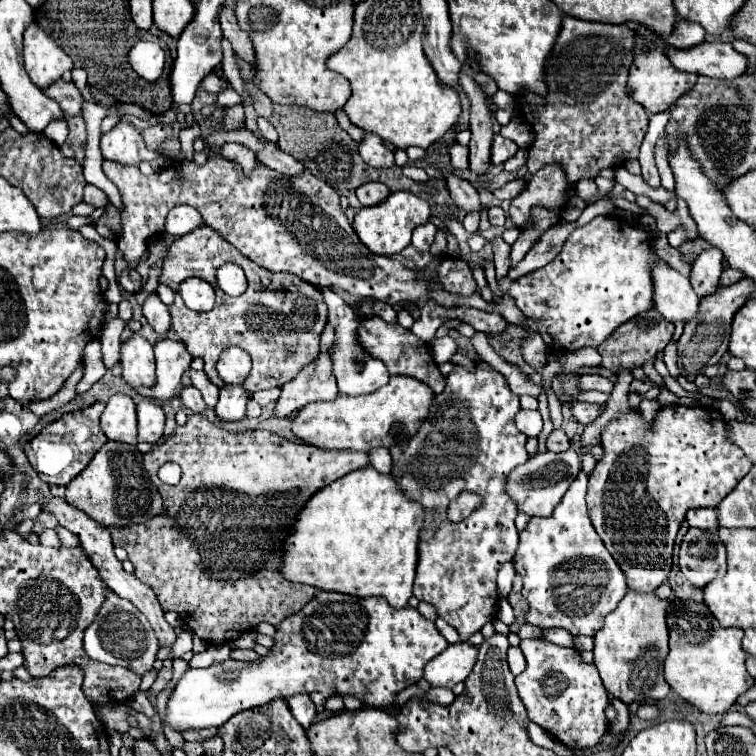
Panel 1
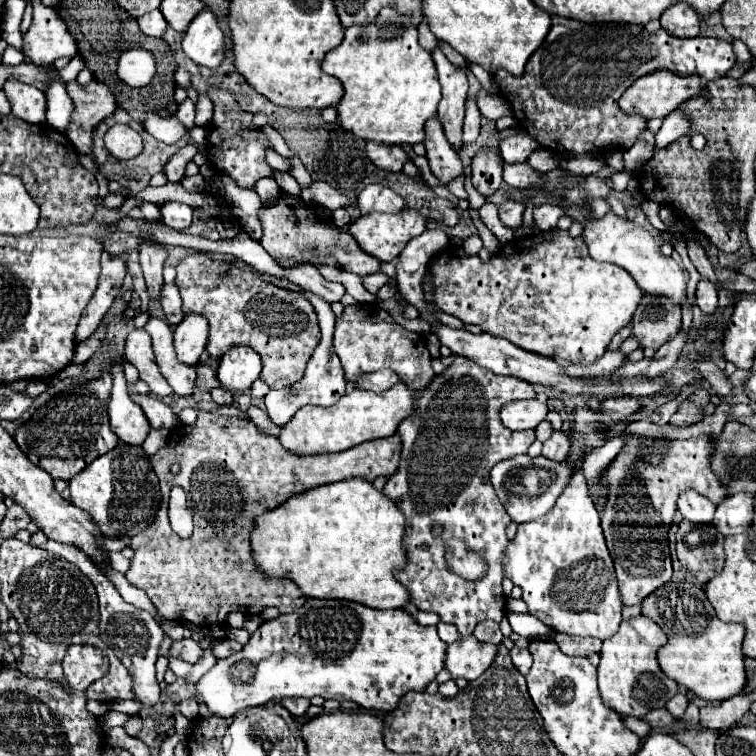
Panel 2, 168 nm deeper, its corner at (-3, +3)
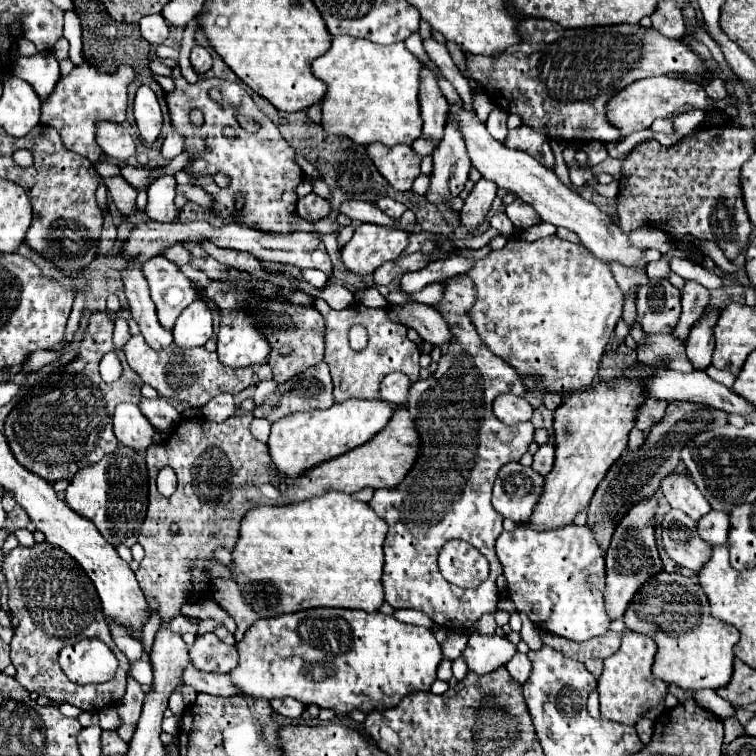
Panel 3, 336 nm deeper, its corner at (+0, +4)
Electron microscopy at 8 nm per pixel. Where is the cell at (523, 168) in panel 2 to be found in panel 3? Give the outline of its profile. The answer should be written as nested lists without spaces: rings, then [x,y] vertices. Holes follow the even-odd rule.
[[[460,109],[458,111],[458,123],[462,127],[462,135],[466,141],[470,161],[482,173],[484,179],[494,181],[498,187],[504,187],[506,191],[518,195],[524,203],[532,205],[536,209],[536,213],[542,217],[542,221],[548,221],[556,227],[566,227],[566,229],[574,231],[580,237],[580,243],[600,261],[604,261],[604,263],[616,261],[616,263],[624,265],[626,269],[646,271],[646,265],[642,263],[646,249],[634,247],[630,243],[630,233],[624,233],[618,227],[618,223],[610,221],[610,217],[604,211],[600,211],[592,201],[586,201],[578,193],[568,189],[554,175],[554,171],[546,169],[540,161],[536,161],[528,153],[504,147],[500,141],[496,141],[486,131],[486,125],[480,123],[474,113],[466,113],[464,109]]]

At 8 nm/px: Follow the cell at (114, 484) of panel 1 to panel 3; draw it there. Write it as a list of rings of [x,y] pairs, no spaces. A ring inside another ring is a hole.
[[[120,445],[120,449],[116,453],[106,455],[102,461],[94,463],[94,465],[86,465],[82,467],[74,479],[70,481],[68,489],[66,489],[66,503],[82,517],[88,517],[98,531],[102,533],[102,537],[112,543],[112,545],[128,545],[132,547],[138,539],[142,521],[146,517],[146,505],[148,505],[148,471],[146,471],[146,461],[144,461],[144,451],[134,451],[130,447]]]

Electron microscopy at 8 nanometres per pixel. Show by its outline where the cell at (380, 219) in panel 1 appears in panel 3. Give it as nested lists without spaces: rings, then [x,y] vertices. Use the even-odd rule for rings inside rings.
[[[362,223],[356,227],[354,237],[342,249],[344,265],[358,273],[374,273],[382,263],[398,259],[406,245],[410,233],[396,227],[380,227],[374,223]]]

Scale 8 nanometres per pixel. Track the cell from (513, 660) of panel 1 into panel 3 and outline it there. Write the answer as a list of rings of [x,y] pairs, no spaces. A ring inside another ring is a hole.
[[[516,651],[516,655],[506,663],[506,669],[510,671],[510,675],[512,675],[518,683],[524,683],[524,681],[528,679],[528,675],[530,675],[532,665],[530,665],[530,659],[526,657],[526,653]]]

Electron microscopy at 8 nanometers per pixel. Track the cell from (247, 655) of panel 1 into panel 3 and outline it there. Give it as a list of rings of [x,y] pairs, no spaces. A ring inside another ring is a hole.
[[[206,633],[196,637],[190,647],[192,663],[202,671],[218,671],[228,673],[238,663],[238,651],[234,645],[226,645],[214,633]]]

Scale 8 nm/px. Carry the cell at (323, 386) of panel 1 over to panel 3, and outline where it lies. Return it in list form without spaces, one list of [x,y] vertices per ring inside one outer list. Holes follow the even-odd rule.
[[[320,361],[318,365],[312,365],[310,369],[302,371],[300,375],[292,377],[286,383],[276,383],[276,381],[260,381],[254,393],[254,417],[264,417],[268,421],[278,421],[290,413],[296,411],[310,411],[310,409],[328,409],[334,405],[332,397],[332,379],[328,373],[328,365]]]

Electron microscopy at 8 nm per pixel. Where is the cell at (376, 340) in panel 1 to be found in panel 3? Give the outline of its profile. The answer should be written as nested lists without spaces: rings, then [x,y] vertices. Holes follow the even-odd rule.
[[[316,299],[314,307],[322,313],[322,317],[326,321],[324,361],[330,367],[336,401],[346,401],[350,397],[380,399],[380,381],[390,371],[402,371],[408,375],[408,379],[418,381],[420,349],[414,341],[410,341],[406,337],[406,325],[398,325],[396,321],[390,321],[390,315],[386,313],[386,309],[372,309],[372,307],[364,307],[360,303],[354,303],[348,309],[336,311],[324,299]],[[358,323],[364,325],[368,331],[368,345],[362,351],[354,351],[348,345],[348,331],[352,325],[358,325]]]

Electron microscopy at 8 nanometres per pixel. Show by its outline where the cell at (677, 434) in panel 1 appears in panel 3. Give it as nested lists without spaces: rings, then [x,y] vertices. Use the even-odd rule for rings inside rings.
[[[648,497],[638,501],[628,509],[628,513],[620,519],[620,523],[614,529],[614,537],[610,539],[608,551],[606,551],[606,591],[604,591],[604,603],[606,603],[606,613],[612,619],[618,619],[626,613],[628,603],[636,595],[636,591],[658,571],[664,571],[658,547],[656,547],[656,537],[654,537],[654,517],[658,509],[658,499]]]

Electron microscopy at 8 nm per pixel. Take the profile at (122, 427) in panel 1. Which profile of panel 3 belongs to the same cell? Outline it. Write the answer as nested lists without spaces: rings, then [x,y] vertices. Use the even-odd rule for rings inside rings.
[[[120,403],[114,411],[114,435],[122,445],[132,447],[136,451],[144,451],[152,443],[154,427],[142,415],[138,405]]]

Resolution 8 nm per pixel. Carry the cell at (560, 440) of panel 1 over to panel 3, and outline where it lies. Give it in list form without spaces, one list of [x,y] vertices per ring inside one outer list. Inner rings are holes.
[[[544,443],[544,445],[540,445],[540,449],[538,449],[536,455],[534,455],[532,467],[534,467],[538,473],[548,475],[548,473],[552,471],[552,465],[554,465],[554,453],[556,453],[554,443]]]

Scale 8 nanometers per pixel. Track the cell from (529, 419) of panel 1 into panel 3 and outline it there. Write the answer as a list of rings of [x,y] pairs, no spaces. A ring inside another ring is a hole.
[[[498,395],[494,399],[494,415],[504,423],[504,425],[516,425],[522,421],[530,421],[534,413],[534,407],[524,399],[516,395]]]

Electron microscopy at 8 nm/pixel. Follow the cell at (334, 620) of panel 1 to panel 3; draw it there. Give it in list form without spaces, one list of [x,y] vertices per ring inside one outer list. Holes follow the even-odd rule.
[[[314,607],[272,619],[260,619],[246,631],[244,639],[236,643],[236,649],[240,653],[238,665],[228,675],[238,689],[238,695],[266,701],[294,697],[304,705],[316,703],[318,707],[330,707],[342,715],[352,709],[364,713],[386,711],[398,705],[408,693],[430,691],[438,663],[442,661],[442,647],[430,629],[402,623],[380,611],[366,613],[340,607]]]

